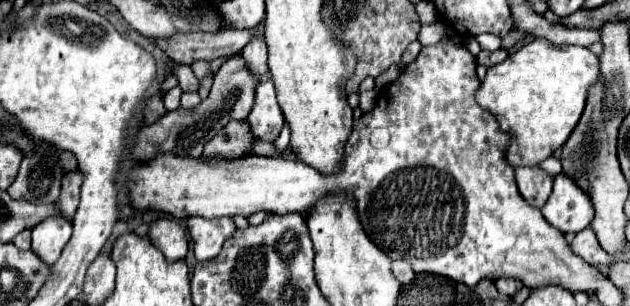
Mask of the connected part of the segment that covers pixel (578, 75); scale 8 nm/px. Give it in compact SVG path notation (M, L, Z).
M534 39L522 45L518 51L510 53L502 63L486 71L486 77L480 83L478 93L476 93L476 101L482 109L488 109L496 117L500 129L510 135L510 143L506 149L506 161L512 167L538 165L540 161L548 159L556 149L560 149L566 143L566 139L570 137L572 129L576 127L584 111L588 87L598 79L598 71L600 71L598 57L586 47L580 47L580 45L556 47L546 39Z

